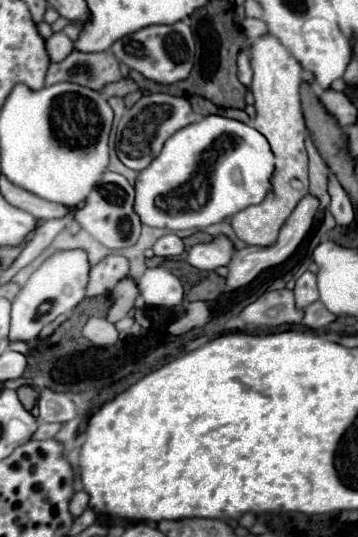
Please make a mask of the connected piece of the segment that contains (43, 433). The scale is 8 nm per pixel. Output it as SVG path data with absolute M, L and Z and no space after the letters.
M41 423L33 435L33 439L41 441L41 439L53 439L57 435L57 431L61 429L59 423Z

